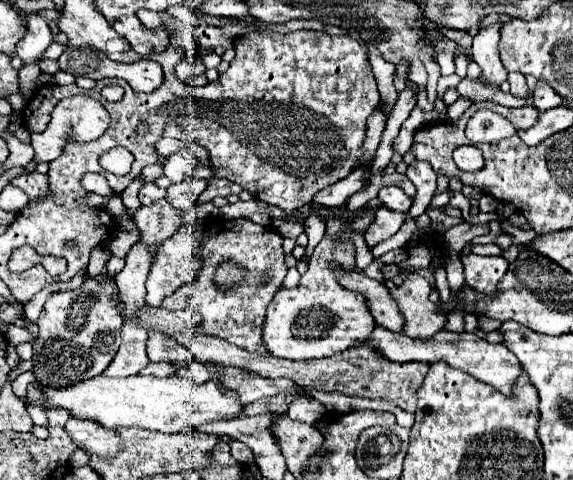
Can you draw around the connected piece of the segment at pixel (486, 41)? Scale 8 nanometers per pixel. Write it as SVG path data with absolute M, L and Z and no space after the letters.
M500 21L486 25L472 39L472 59L482 69L482 81L488 85L494 85L494 87L498 87L502 81L506 81L506 69L502 67L500 55L498 55L500 27L502 27Z

